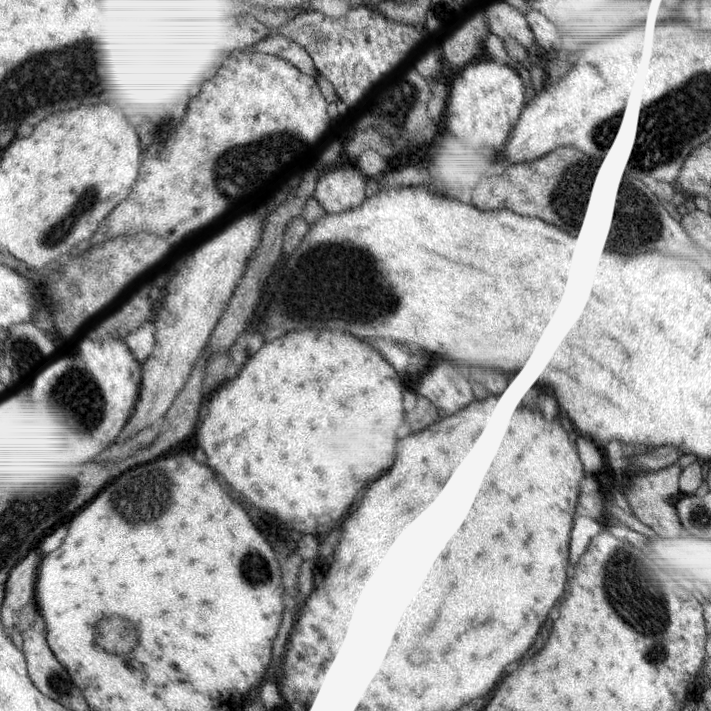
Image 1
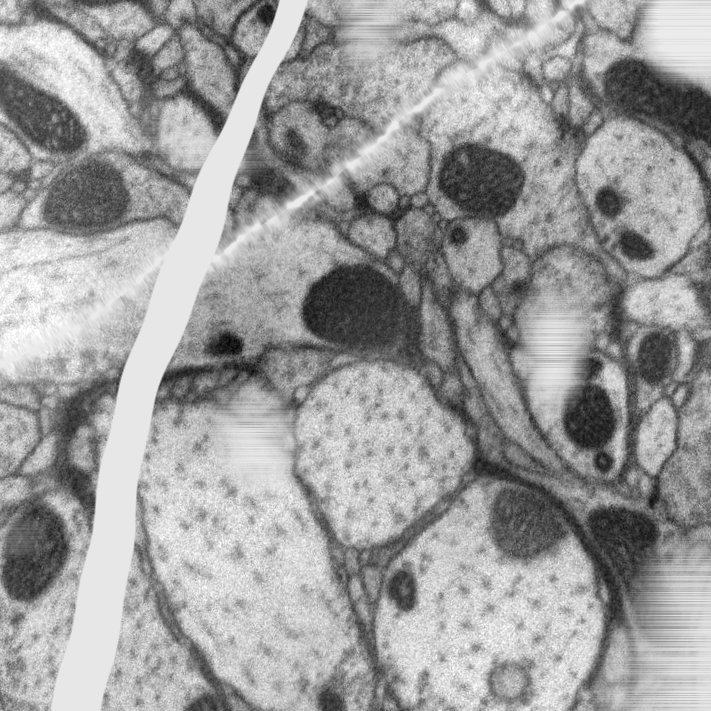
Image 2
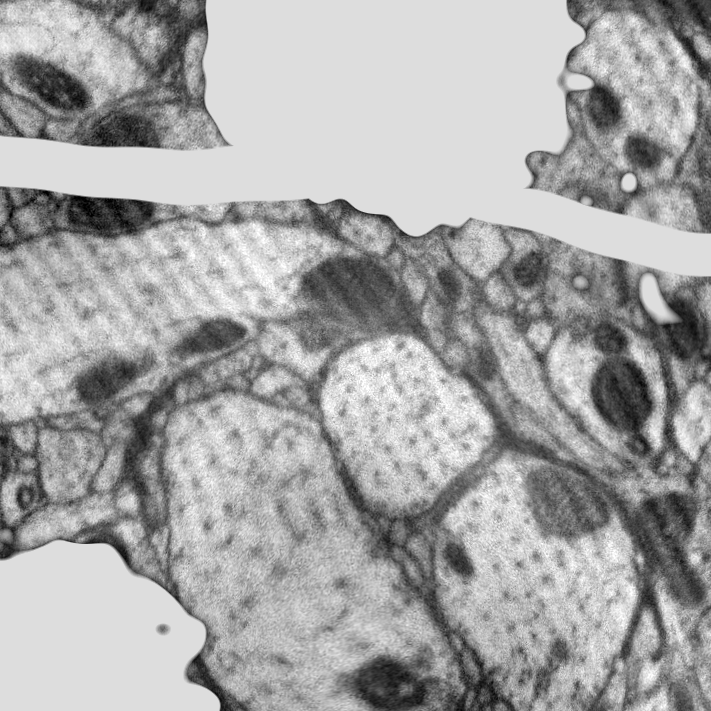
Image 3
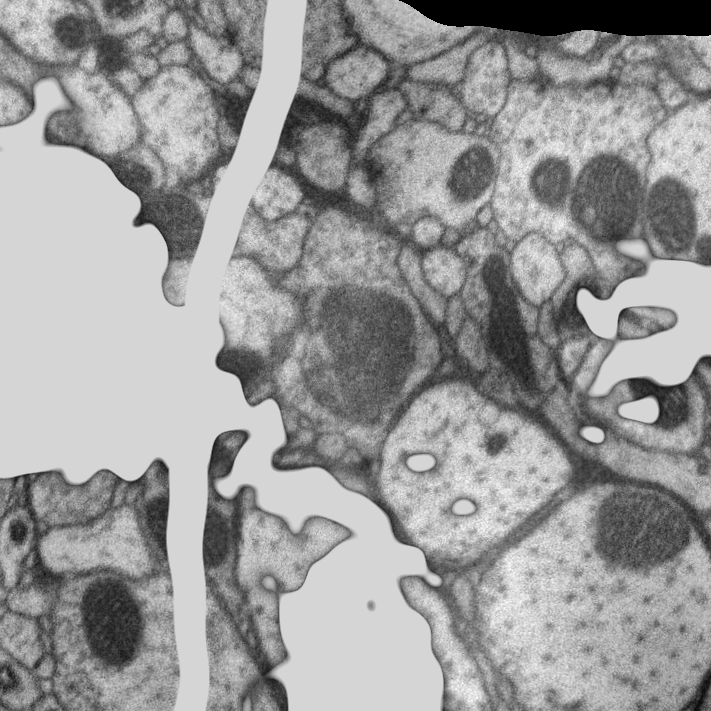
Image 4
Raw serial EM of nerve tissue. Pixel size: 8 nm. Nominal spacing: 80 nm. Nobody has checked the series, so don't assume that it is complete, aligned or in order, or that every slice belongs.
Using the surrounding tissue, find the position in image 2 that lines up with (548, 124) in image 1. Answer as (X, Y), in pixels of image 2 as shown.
(136, 134)

